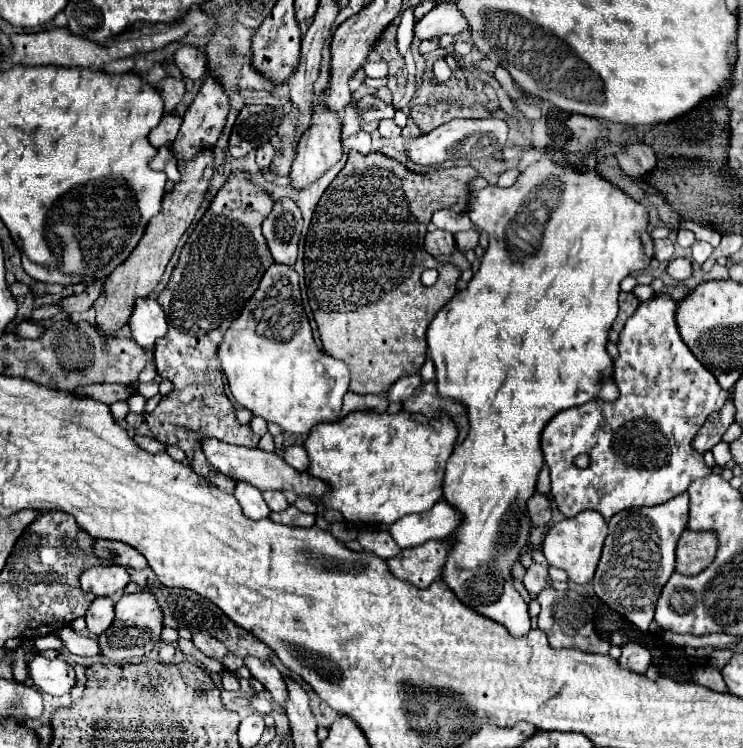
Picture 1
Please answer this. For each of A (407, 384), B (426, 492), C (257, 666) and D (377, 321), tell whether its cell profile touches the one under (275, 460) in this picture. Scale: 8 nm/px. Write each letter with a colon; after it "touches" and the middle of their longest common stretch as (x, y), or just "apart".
A: apart
B: touches (319, 480)
C: apart
D: apart

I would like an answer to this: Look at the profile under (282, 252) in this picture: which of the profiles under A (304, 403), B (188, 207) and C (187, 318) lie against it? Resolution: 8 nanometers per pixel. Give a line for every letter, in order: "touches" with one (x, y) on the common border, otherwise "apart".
A: touches (284, 264)
B: apart
C: touches (264, 236)

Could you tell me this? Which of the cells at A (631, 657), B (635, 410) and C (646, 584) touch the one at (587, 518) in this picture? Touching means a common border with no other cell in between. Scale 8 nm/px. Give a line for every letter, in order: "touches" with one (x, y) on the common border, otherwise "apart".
A: apart
B: touches (586, 510)
C: touches (601, 551)

